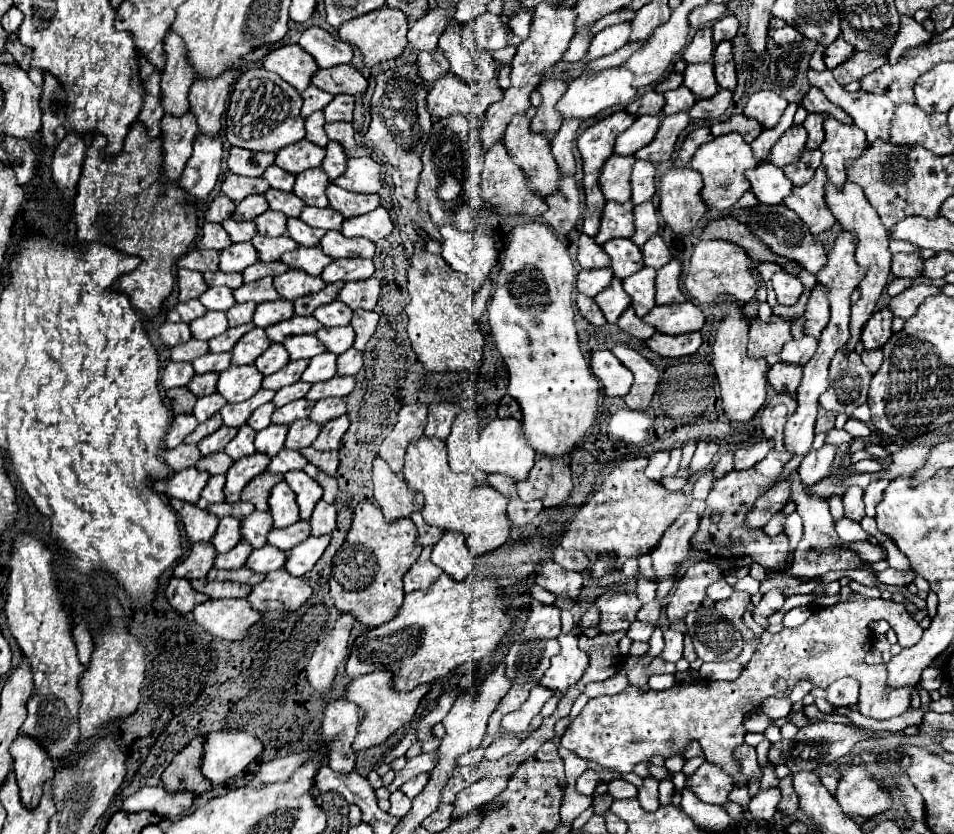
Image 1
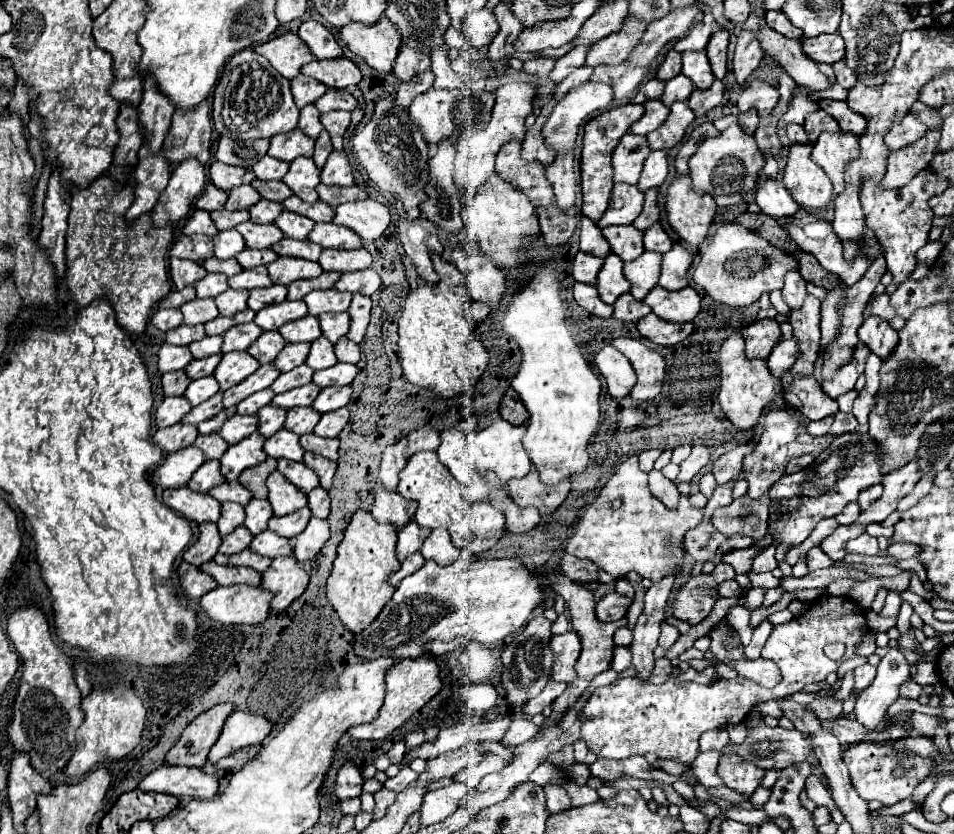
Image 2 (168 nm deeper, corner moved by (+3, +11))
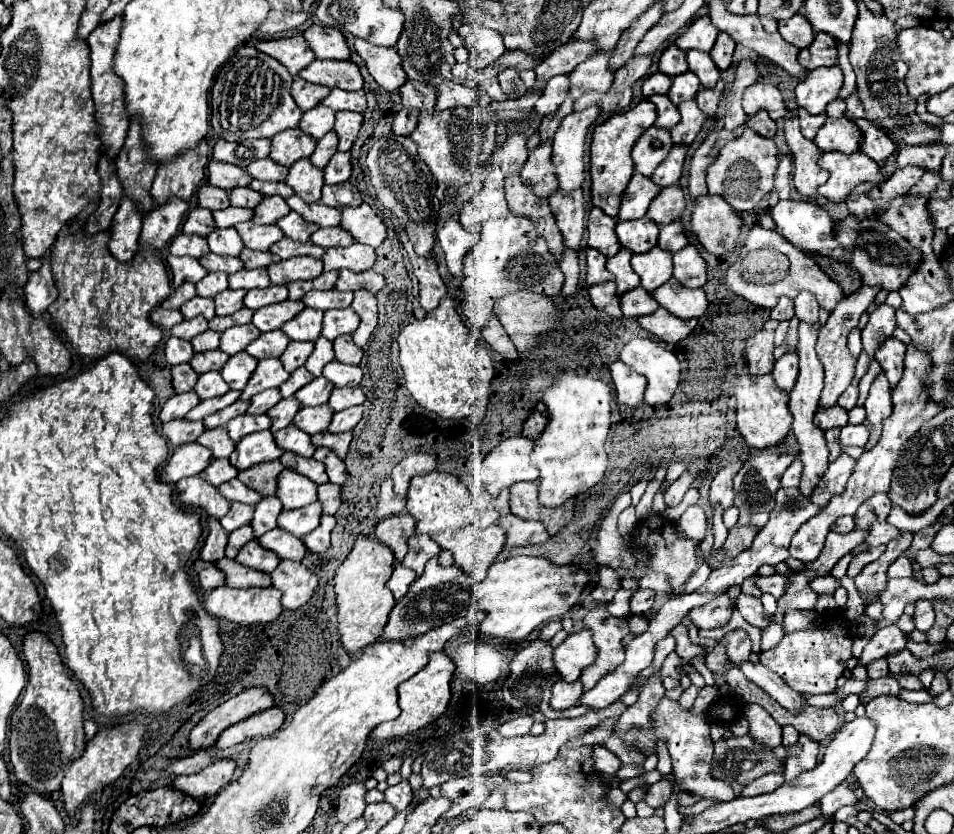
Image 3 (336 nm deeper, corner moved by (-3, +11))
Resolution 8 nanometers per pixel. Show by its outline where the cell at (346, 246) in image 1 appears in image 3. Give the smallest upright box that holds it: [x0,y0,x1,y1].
[310,226,354,250]

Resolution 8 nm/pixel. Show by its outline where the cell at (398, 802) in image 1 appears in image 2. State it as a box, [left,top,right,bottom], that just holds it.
[374,788,396,818]

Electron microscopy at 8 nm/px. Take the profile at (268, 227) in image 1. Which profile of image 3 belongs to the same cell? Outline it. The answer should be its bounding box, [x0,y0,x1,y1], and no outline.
[254,196,290,224]

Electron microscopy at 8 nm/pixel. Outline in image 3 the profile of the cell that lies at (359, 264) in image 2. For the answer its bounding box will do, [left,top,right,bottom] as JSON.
[322,244,376,272]

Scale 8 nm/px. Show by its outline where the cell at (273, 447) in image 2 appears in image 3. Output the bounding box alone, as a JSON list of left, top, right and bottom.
[274,424,316,458]

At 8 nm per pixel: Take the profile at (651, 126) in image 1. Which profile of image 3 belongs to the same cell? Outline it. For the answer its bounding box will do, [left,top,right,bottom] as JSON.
[650,94,680,128]

